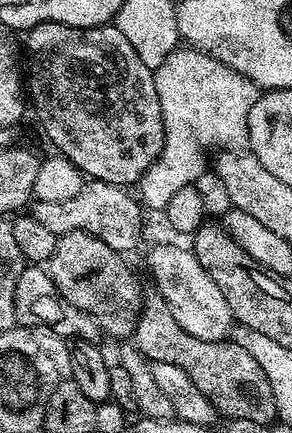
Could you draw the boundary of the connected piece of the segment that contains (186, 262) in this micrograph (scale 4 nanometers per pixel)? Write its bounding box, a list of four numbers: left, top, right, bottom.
[148,243,234,342]

